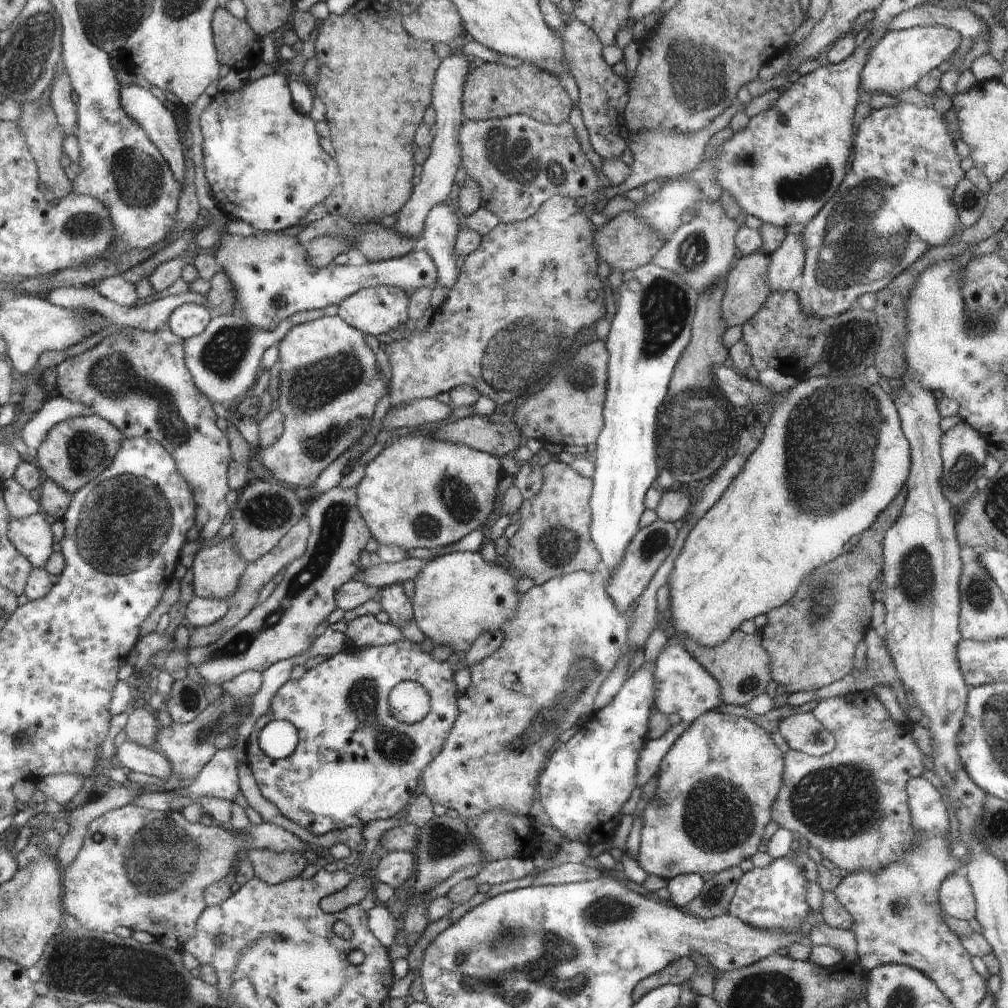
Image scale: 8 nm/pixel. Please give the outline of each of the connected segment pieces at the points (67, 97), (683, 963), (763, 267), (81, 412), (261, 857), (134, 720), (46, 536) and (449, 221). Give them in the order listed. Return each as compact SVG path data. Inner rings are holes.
M64 70L54 84L52 102L53 108L57 111L59 124L65 131L67 138L77 135L79 130L79 109L72 98L74 91L70 76Z
M689 957L679 959L665 967L662 971L648 976L638 984L638 988L633 992L633 1000L640 1001L651 991L665 985L684 985L694 978L696 974L695 963Z
M762 251L744 255L735 262L731 272L727 275L725 292L721 301L721 316L727 328L748 322L763 308L771 294L766 276L769 268L768 255Z
M64 396L45 400L39 412L28 417L21 430L23 442L30 449L31 457L38 460L39 451L48 440L50 432L62 422L87 415L98 415L92 408L73 402Z
M251 849L247 858L254 868L254 875L268 885L300 877L308 864L300 853L276 853L267 849Z
M136 709L130 713L126 727L128 740L138 742L144 747L158 749L160 727L159 718L150 710Z
M44 513L26 519L13 519L11 536L14 545L33 562L34 567L46 569L59 549L53 525Z
M438 204L425 220L421 247L428 252L437 269L438 286L450 292L461 268L456 264L455 243L460 234L459 219L450 206Z

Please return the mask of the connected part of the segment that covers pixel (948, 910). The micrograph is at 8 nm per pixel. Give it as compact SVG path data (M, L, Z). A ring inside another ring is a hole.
M963 868L956 870L942 884L939 892L939 905L946 915L970 921L977 916L976 896L966 879Z

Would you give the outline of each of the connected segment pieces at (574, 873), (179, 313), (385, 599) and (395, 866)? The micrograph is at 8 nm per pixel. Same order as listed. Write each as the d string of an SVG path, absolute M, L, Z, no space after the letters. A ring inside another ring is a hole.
M586 863L581 864L562 864L556 868L538 871L533 882L543 885L562 885L565 883L578 883L598 879L602 874L599 869L589 868Z
M185 303L174 312L169 324L177 336L190 340L204 334L213 318L210 307L199 303Z
M403 584L389 585L380 590L380 604L390 617L389 623L399 628L413 618L413 602L406 597Z
M381 852L380 864L372 875L376 882L387 884L394 889L410 878L413 866L414 860L410 852Z

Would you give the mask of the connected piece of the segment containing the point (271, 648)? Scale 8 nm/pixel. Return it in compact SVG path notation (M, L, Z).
M339 486L332 488L330 491L323 493L318 496L318 498L311 501L310 508L308 513L305 515L308 522L309 528L311 529L310 537L307 541L306 551L297 559L290 563L280 584L276 585L274 592L268 596L266 602L262 602L260 606L256 606L251 612L248 612L233 630L226 632L218 643L213 643L212 645L206 647L194 647L190 652L190 663L196 666L198 674L202 676L206 681L210 681L211 684L216 684L219 686L224 686L227 683L230 683L232 680L237 679L240 674L243 674L245 671L255 671L264 673L269 667L273 667L275 663L282 661L283 659L292 659L301 655L304 655L310 648L314 648L316 640L316 626L320 622L324 622L328 618L328 614L336 608L337 602L334 602L334 598L337 595L337 592L346 584L346 580L350 580L358 570L360 570L360 552L366 548L366 542L370 540L369 528L366 528L366 522L360 514L360 506L357 504L357 493L355 492L355 487L350 489L340 489Z

